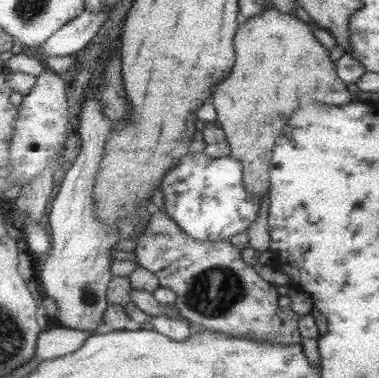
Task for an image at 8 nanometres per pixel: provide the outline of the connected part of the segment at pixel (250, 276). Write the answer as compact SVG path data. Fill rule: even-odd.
M158 209L151 216L146 231L137 239L135 252L139 266L154 272L160 280L161 287L170 288L178 294L176 307L180 314L192 323L232 336L246 337L249 340L270 340L276 344L298 344L302 339L298 331L300 317L289 308L277 306L278 292L275 292L275 284L263 280L253 265L243 260L241 248L233 246L230 241L195 240L173 217Z

